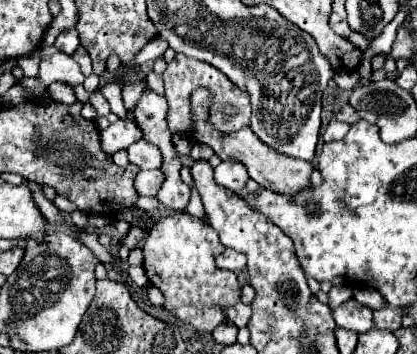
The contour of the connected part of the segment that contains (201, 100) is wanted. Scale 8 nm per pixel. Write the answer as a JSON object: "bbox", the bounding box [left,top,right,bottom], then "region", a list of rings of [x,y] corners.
{"bbox":[191,87,311,195],"region":[[[199,87],[193,91],[191,95],[191,119],[193,119],[193,139],[197,143],[205,143],[209,145],[223,161],[227,159],[237,159],[243,161],[247,165],[249,177],[255,179],[261,187],[271,189],[275,193],[283,193],[283,195],[295,195],[301,193],[303,189],[311,189],[311,163],[303,161],[303,159],[295,159],[295,157],[287,157],[283,153],[277,153],[275,149],[271,149],[269,145],[265,145],[263,141],[259,141],[259,137],[251,131],[251,127],[239,129],[235,133],[221,133],[211,121],[209,121],[209,109],[213,103],[215,95],[207,89],[207,87]]]}

